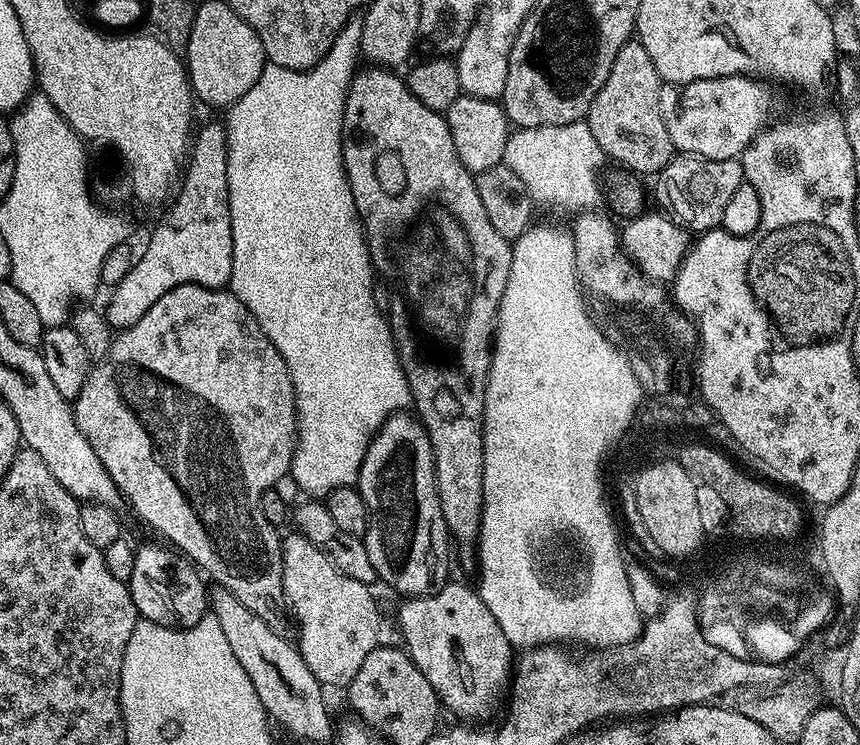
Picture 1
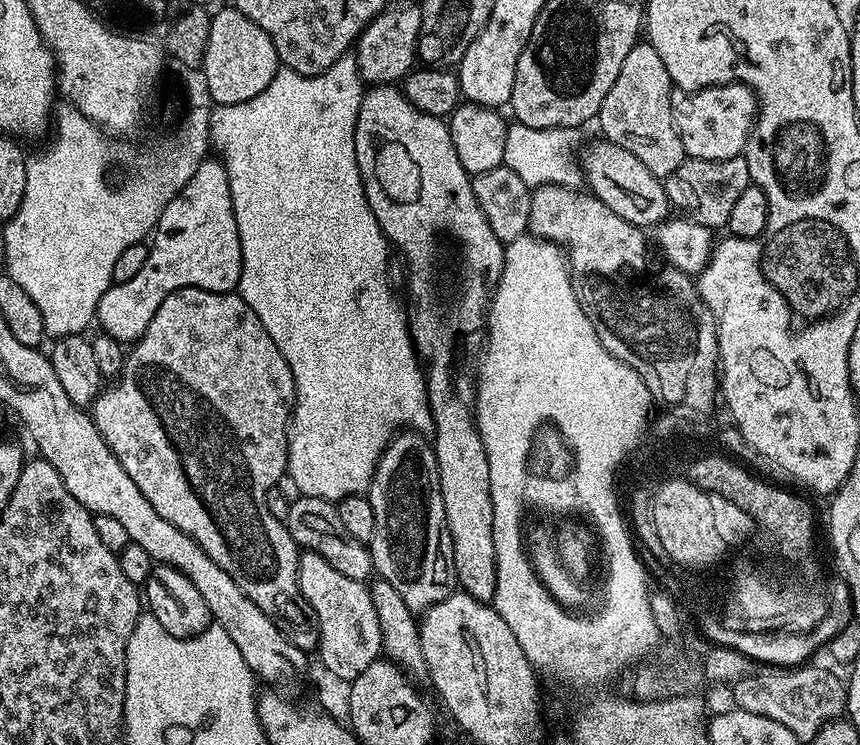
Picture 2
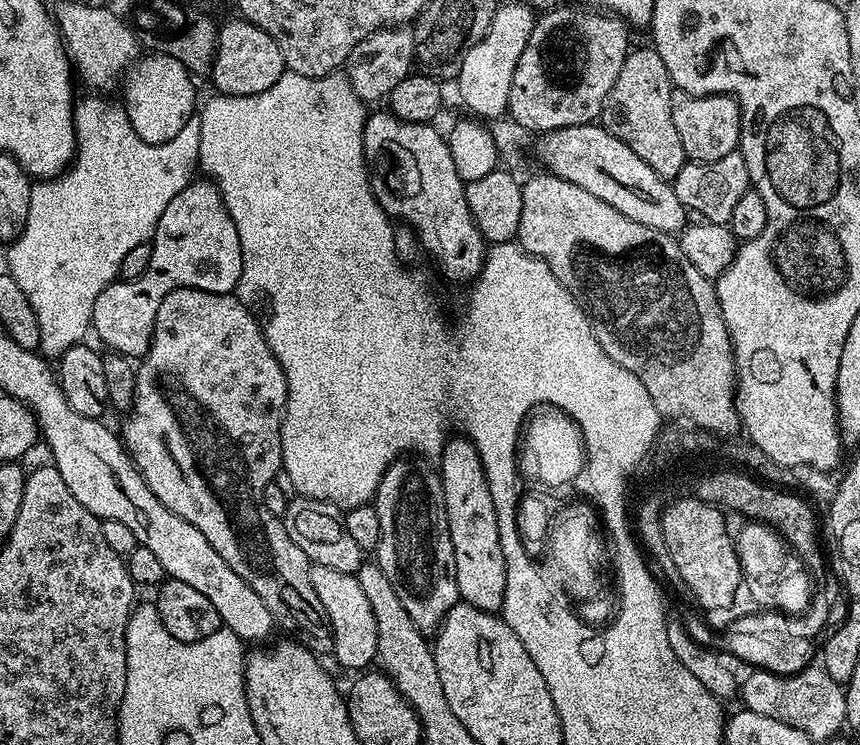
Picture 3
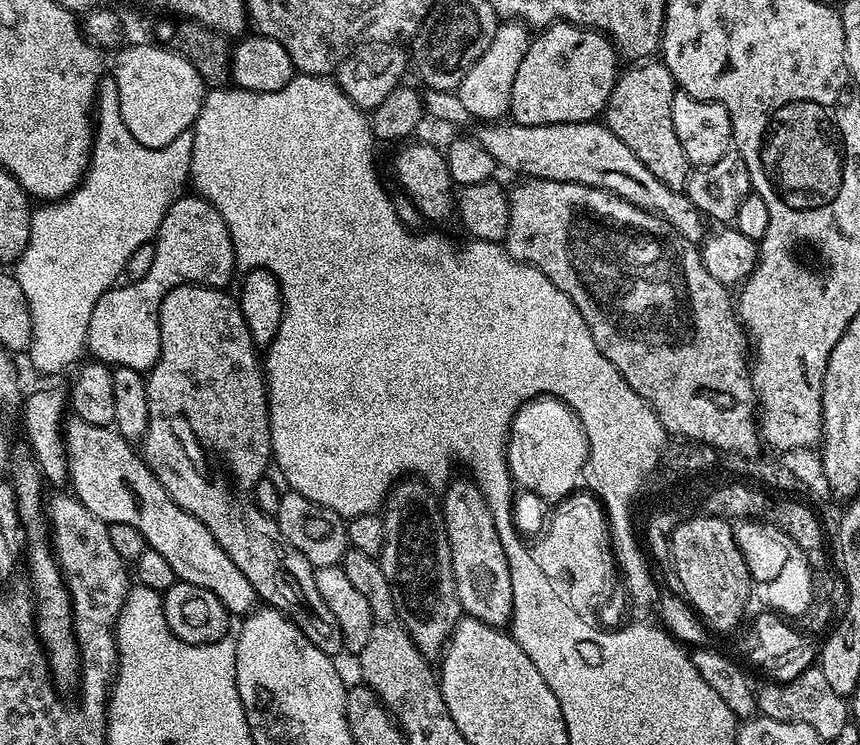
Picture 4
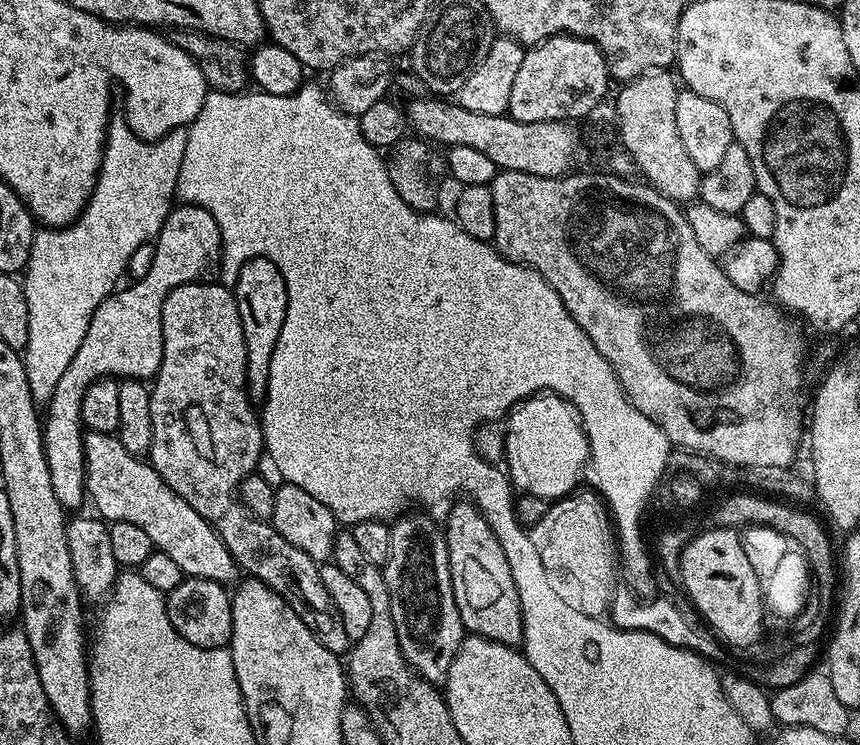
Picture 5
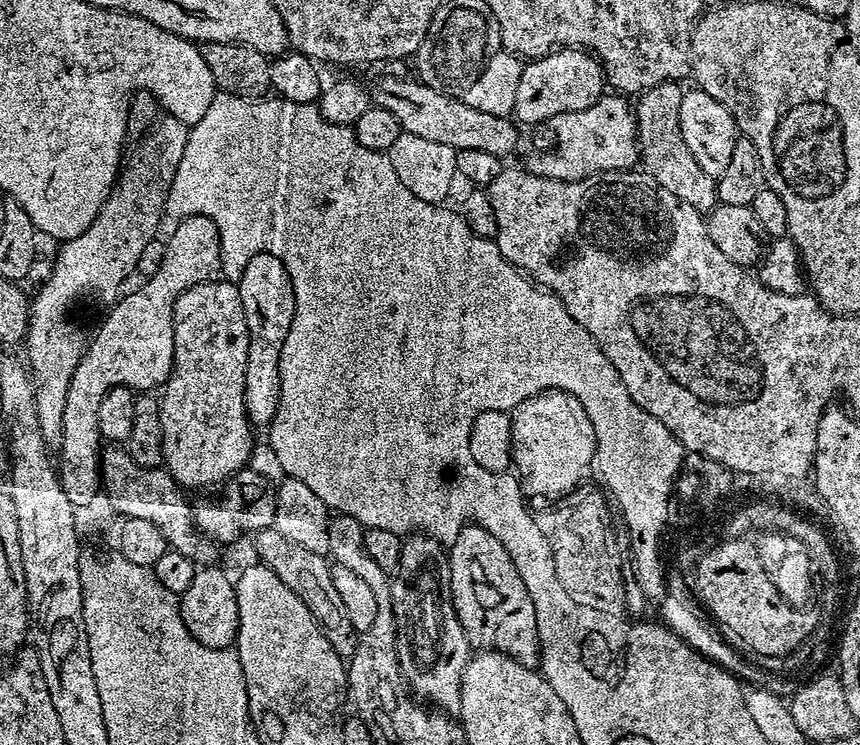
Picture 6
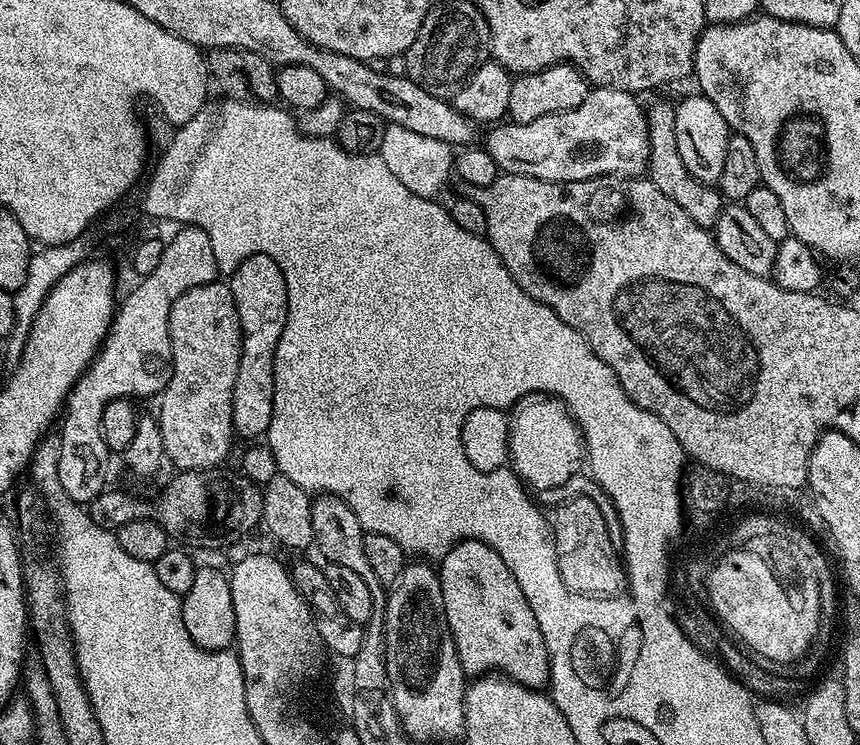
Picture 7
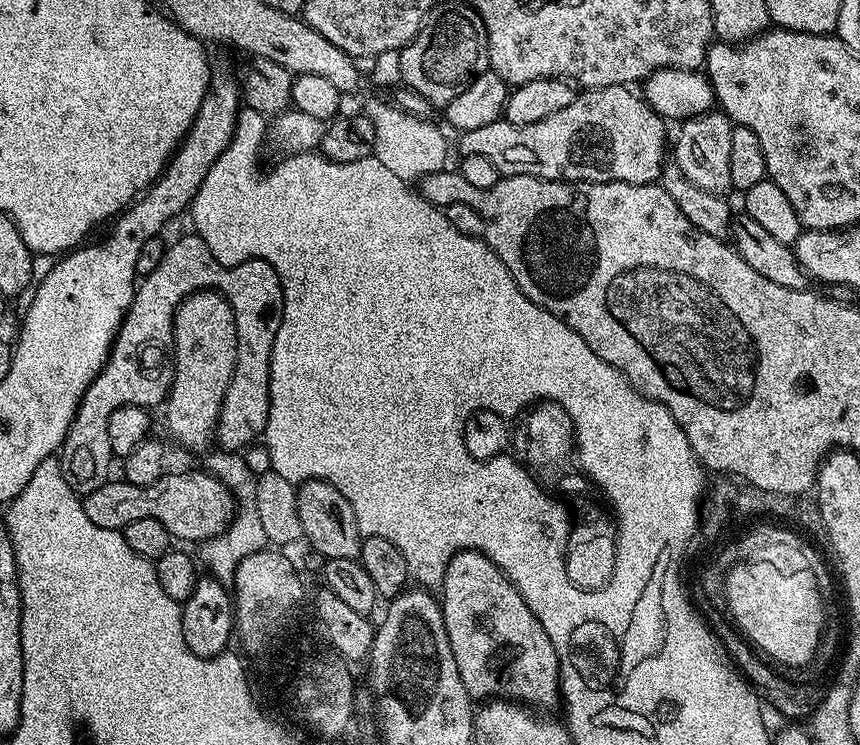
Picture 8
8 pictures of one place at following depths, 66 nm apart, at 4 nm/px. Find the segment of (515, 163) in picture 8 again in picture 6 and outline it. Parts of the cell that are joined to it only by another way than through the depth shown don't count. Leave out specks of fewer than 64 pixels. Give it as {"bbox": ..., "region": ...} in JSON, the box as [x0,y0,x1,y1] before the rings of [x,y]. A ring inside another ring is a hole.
{"bbox":[527,94,638,180],"region":[[[604,94],[594,106],[586,106],[586,110],[574,110],[550,118],[546,128],[552,132],[544,136],[545,148],[536,148],[529,154],[527,171],[551,180],[581,180],[599,172],[631,169],[638,160],[636,114],[633,105],[624,100],[627,99],[620,94]]]}

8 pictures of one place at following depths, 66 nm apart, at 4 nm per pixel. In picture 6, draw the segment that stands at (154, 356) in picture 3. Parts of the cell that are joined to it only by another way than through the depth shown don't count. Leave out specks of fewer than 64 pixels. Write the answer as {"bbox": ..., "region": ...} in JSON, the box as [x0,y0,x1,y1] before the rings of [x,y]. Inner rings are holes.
{"bbox":[158,279,358,658],"region":[[[224,279],[190,286],[172,307],[172,369],[159,393],[158,407],[163,467],[184,490],[223,485],[249,463],[254,445],[254,428],[244,410],[246,314],[242,314],[239,287]],[[275,530],[259,531],[255,533],[254,540],[256,540],[256,552],[260,555],[257,556],[259,563],[274,570],[274,574],[278,574],[278,578],[282,578],[282,582],[290,586],[290,590],[294,590],[294,594],[298,594],[302,602],[306,602],[306,610],[310,610],[322,634],[326,634],[326,642],[330,642],[333,650],[345,658],[352,656],[358,633],[354,630],[354,626],[350,626],[350,618],[346,618],[342,602],[332,591],[330,567],[320,568],[321,553],[306,550],[306,546],[298,546],[290,542],[290,538],[282,538],[282,534],[278,534]]]}

